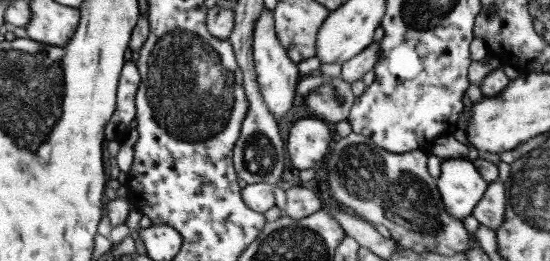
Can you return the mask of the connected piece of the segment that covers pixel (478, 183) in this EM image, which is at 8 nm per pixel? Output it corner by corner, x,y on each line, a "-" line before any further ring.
467,159
442,160
440,173
434,179
445,211
461,221
470,215
486,189
486,181

